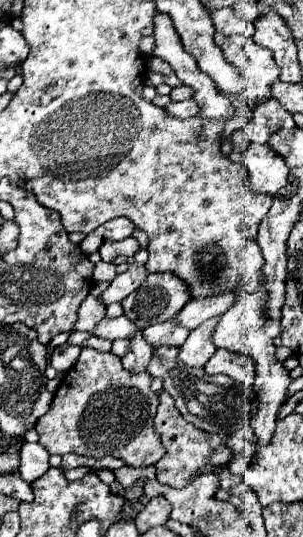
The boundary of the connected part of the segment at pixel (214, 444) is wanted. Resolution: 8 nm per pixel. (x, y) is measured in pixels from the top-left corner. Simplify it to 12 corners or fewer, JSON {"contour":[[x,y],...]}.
{"contour":[[160,391],[154,431],[166,455],[156,479],[186,487],[206,465],[224,465],[228,435],[198,431]]}

